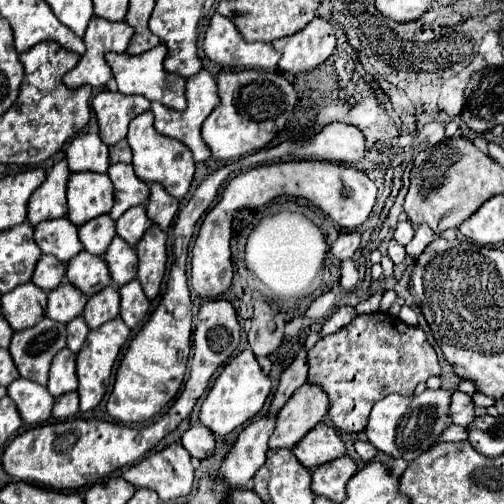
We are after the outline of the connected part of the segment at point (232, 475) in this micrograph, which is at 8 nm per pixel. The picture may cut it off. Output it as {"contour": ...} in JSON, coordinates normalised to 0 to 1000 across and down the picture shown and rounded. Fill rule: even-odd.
{"contour":[[[518,825],[510,833],[498,833],[486,853],[474,861],[466,885],[446,905],[435,940],[438,948],[458,960],[462,968],[474,968],[490,960],[502,940],[522,925],[530,873],[546,853],[546,825]]]}

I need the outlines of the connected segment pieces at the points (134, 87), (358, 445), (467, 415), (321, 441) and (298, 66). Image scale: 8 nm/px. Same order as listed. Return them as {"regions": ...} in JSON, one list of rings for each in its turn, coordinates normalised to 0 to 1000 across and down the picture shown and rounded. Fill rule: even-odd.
{"regions":[[[[315,87],[304,99],[296,99],[288,107],[276,107],[276,111],[260,111],[252,103],[244,103],[244,107],[216,103],[216,107],[208,107],[208,119],[212,119],[216,135],[224,139],[224,151],[232,159],[232,171],[236,171],[240,187],[276,187],[276,190],[288,190],[300,202],[319,202],[331,214],[367,218],[371,214],[367,155],[327,143],[327,135],[323,135],[327,107],[331,107],[331,95],[323,87]]],[[[704,873],[704,897],[720,917],[736,917],[748,905],[748,889],[740,889],[740,881],[732,881],[728,873]]],[[[903,778],[899,782],[899,802],[895,802],[895,825],[899,837],[911,845],[931,845],[942,833],[942,802],[931,782]]],[[[629,841],[605,869],[593,873],[581,901],[605,929],[625,929],[681,905],[685,885],[661,849]]],[[[621,36],[589,67],[546,79],[542,95],[558,103],[554,119],[558,139],[581,147],[621,139],[661,107],[665,63],[649,40]]]]}

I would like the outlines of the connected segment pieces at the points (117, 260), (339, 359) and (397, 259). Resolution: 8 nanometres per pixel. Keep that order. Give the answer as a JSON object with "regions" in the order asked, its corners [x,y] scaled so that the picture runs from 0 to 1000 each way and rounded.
{"regions":[[[[228,468],[224,480],[216,484],[216,492],[208,500],[208,520],[216,528],[224,563],[232,563],[232,567],[252,563],[272,544],[268,496],[244,472],[236,472],[236,468]]],[[[764,619],[704,627],[688,647],[681,647],[665,663],[637,671],[613,694],[613,758],[633,762],[653,782],[653,829],[665,849],[692,861],[712,861],[724,853],[732,817],[748,794],[772,782],[815,786],[831,758],[843,758],[851,746],[867,746],[871,738],[875,730],[867,702],[851,683],[843,659],[831,647],[808,647],[792,631],[780,631]]],[[[776,476],[776,480],[772,480],[768,504],[772,504],[772,512],[780,516],[780,524],[796,524],[796,520],[804,516],[804,492],[800,492],[796,484],[788,484],[788,476]]]]}

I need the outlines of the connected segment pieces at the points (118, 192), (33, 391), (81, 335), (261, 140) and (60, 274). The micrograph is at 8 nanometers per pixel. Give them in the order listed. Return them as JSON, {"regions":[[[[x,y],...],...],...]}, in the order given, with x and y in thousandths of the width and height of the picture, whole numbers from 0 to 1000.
{"regions":[[[[220,325],[212,345],[228,369],[228,385],[224,385],[228,405],[216,421],[216,429],[224,437],[232,437],[260,409],[276,409],[276,405],[292,401],[296,369],[268,349],[260,325]]],[[[38,750],[14,766],[18,790],[30,798],[38,825],[50,841],[77,845],[97,833],[105,810],[105,786],[89,766],[69,762],[65,754]]],[[[161,627],[149,631],[149,635],[141,635],[133,643],[133,690],[153,702],[157,690],[161,690],[161,683],[169,679],[173,663],[177,663],[177,647],[169,643],[169,635]]],[[[546,139],[435,143],[427,159],[438,206],[403,242],[399,270],[419,298],[419,310],[431,317],[478,313],[526,294],[562,258],[589,206],[581,171]]],[[[89,504],[77,512],[62,560],[69,567],[77,567],[81,575],[97,579],[97,575],[113,571],[125,560],[125,552],[129,552],[129,524],[121,524],[113,512]]]]}

